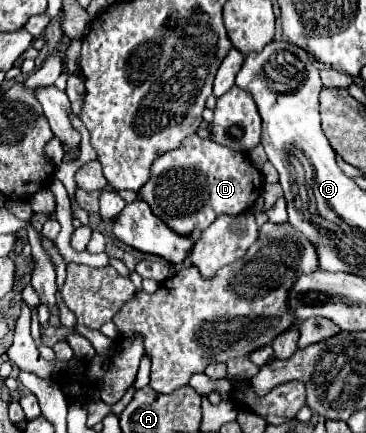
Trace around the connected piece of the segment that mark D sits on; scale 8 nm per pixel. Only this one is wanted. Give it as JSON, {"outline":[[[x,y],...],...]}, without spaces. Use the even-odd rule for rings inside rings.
{"outline":[[[193,134],[177,150],[169,150],[153,162],[151,178],[139,190],[139,196],[167,226],[177,234],[189,236],[195,228],[205,230],[211,226],[219,214],[241,214],[255,204],[261,190],[263,176],[251,166],[247,156]]]}

